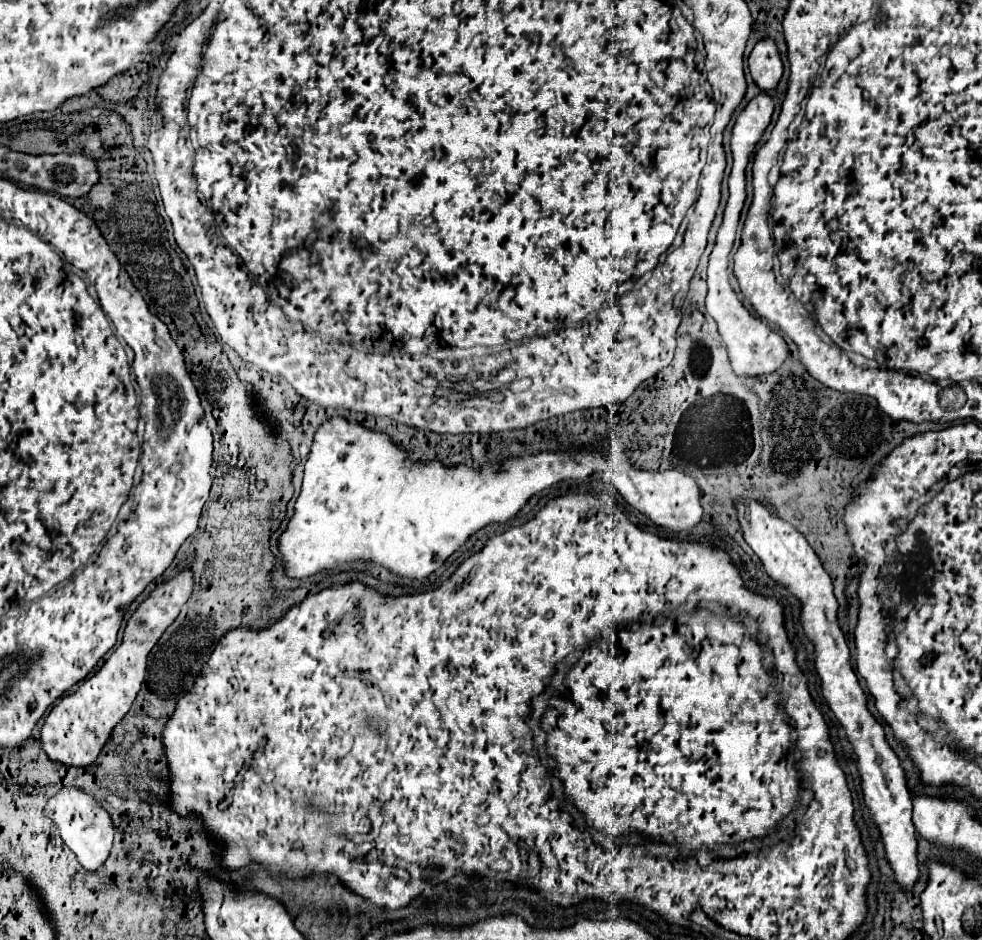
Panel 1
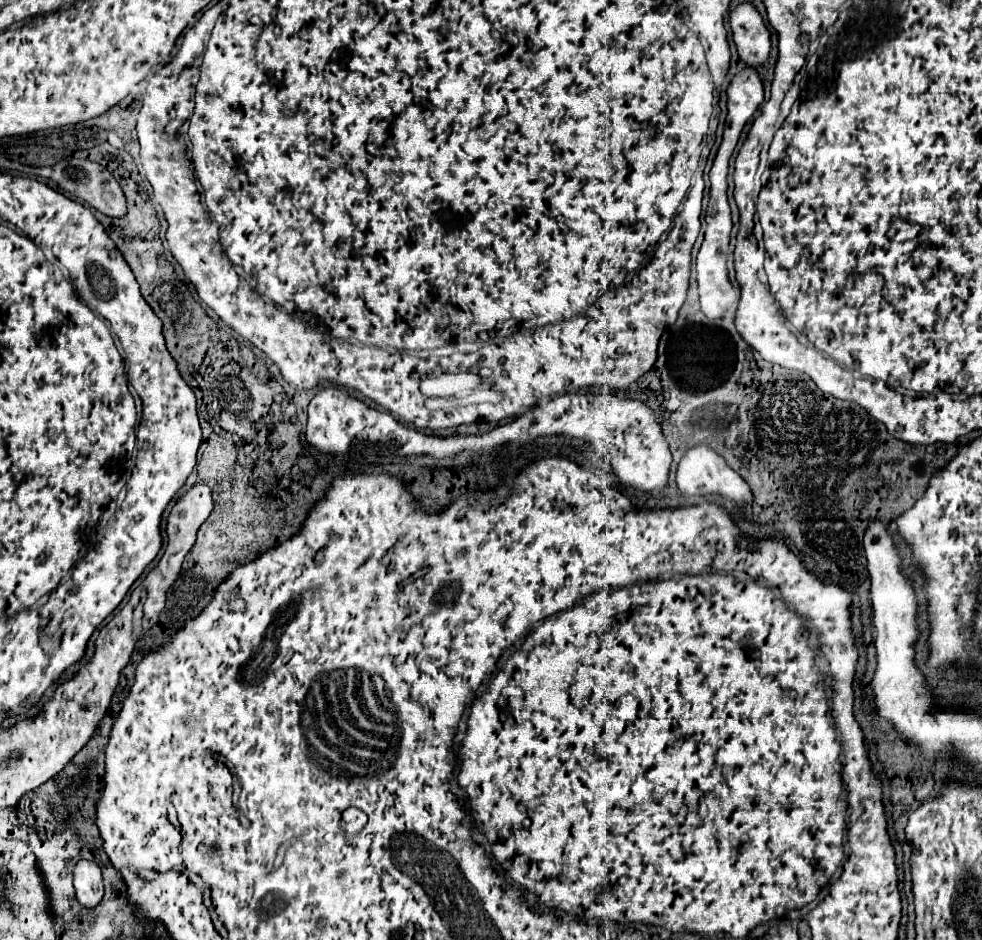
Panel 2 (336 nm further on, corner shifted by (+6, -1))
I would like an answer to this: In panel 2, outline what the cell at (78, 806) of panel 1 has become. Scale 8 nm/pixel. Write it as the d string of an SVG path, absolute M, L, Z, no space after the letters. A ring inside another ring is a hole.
M80 860L74 868L74 888L76 888L76 900L80 906L92 910L102 900L102 870L92 860Z

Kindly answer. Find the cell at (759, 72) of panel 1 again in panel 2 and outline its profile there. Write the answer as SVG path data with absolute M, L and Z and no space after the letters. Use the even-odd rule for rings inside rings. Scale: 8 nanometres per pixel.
M744 2L730 12L728 22L732 28L732 38L738 48L740 60L752 68L766 62L770 54L770 32L760 12L752 4Z

